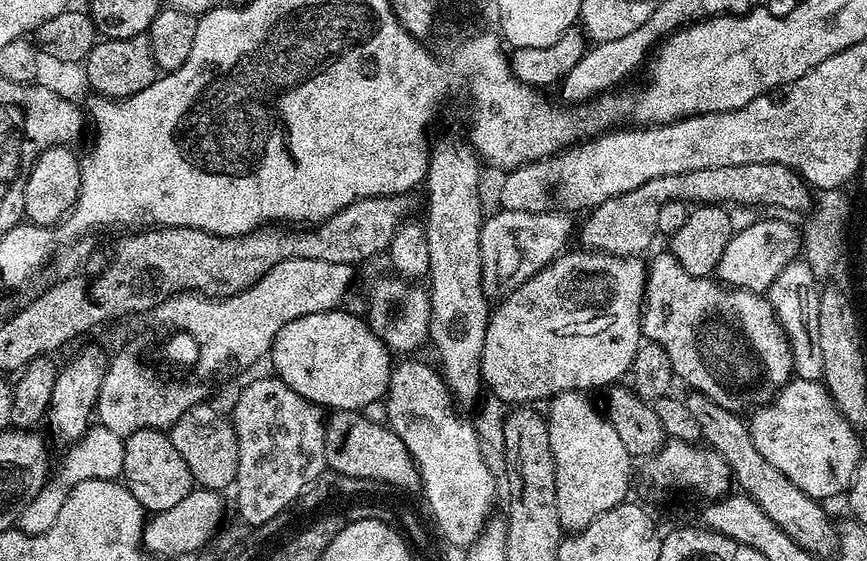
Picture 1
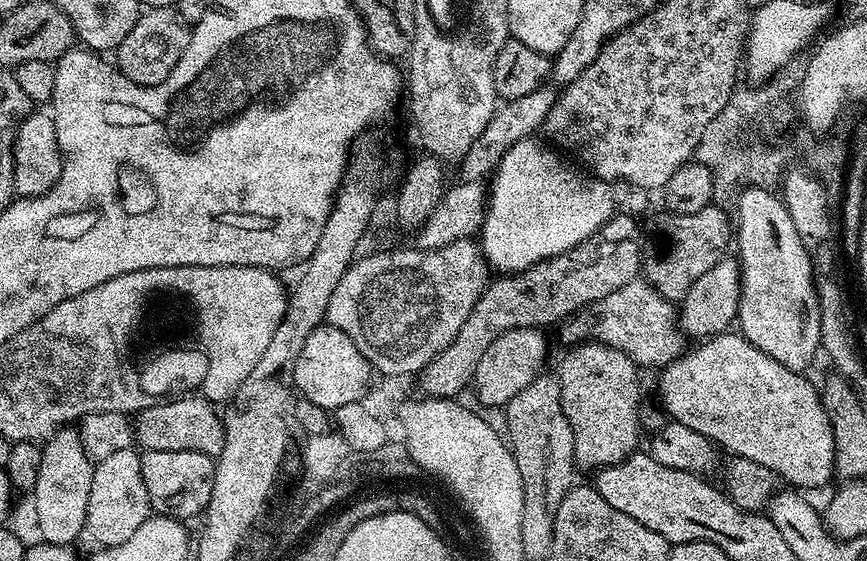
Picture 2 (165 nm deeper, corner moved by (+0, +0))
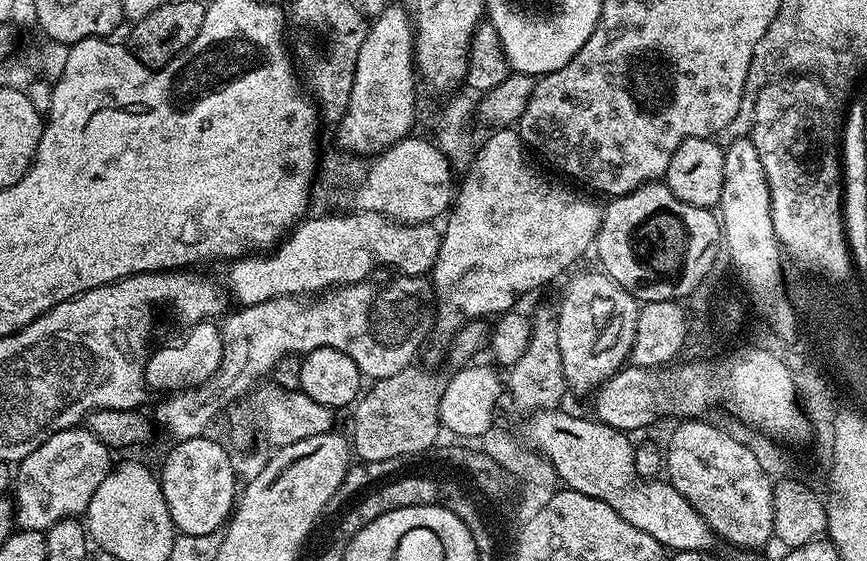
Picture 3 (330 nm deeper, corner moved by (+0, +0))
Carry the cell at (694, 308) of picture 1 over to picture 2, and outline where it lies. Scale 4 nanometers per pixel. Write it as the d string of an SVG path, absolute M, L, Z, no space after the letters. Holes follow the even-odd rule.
M643 278L626 282L626 286L618 286L614 294L606 294L599 304L569 316L559 325L560 340L568 344L564 346L575 346L587 341L588 328L599 343L622 350L641 369L659 370L686 351L686 337L678 323L677 305L658 294L658 290L654 290L654 286Z

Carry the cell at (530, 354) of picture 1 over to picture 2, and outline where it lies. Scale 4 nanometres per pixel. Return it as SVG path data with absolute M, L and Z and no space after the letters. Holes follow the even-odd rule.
M515 328L490 342L474 381L476 396L484 408L504 408L518 390L530 386L534 378L545 371L544 359L548 356L548 340L545 333L538 328Z

